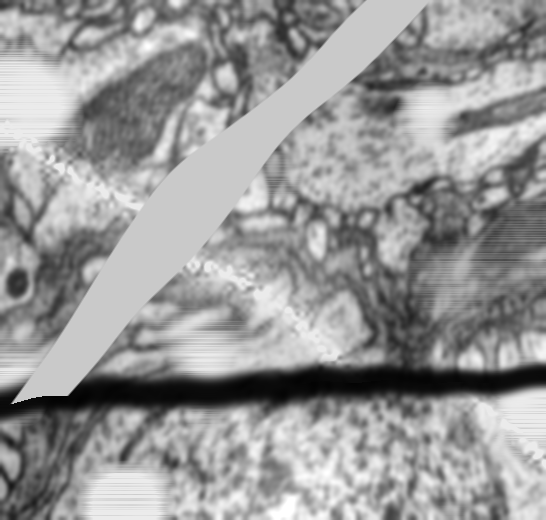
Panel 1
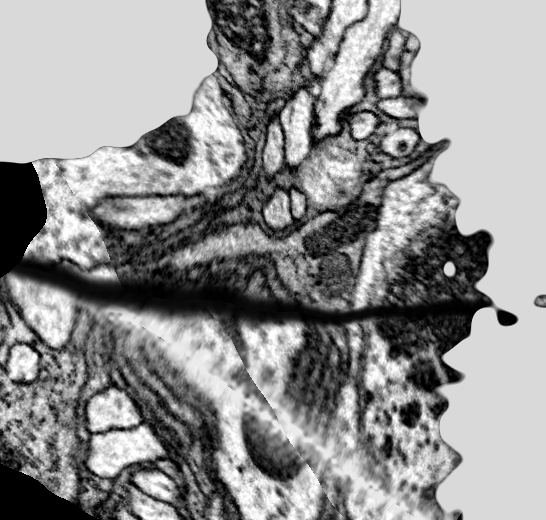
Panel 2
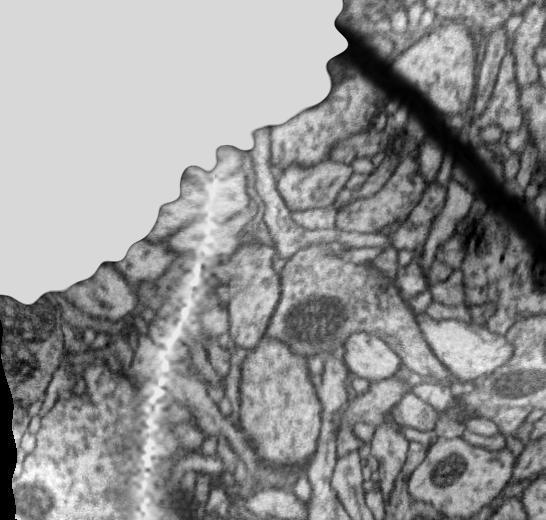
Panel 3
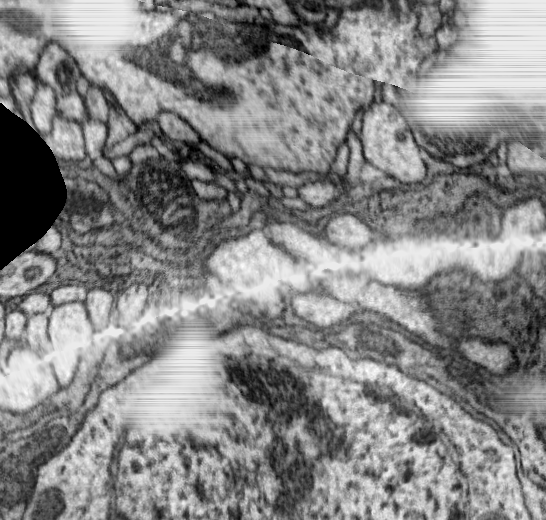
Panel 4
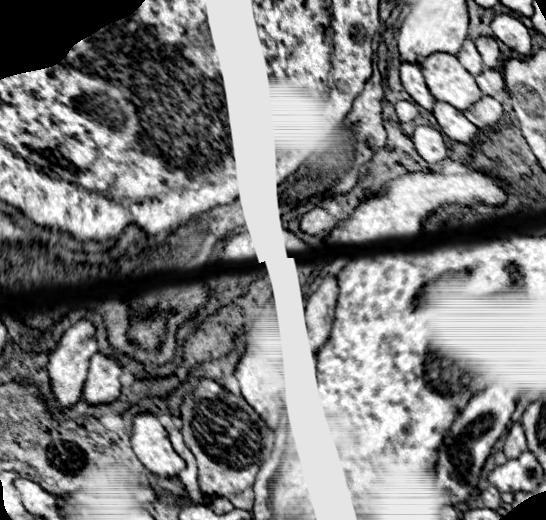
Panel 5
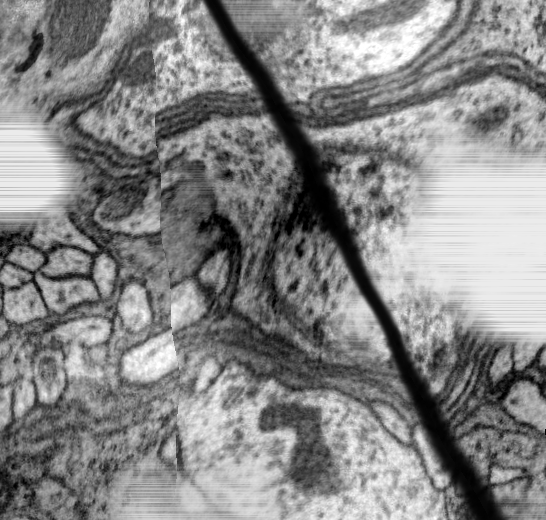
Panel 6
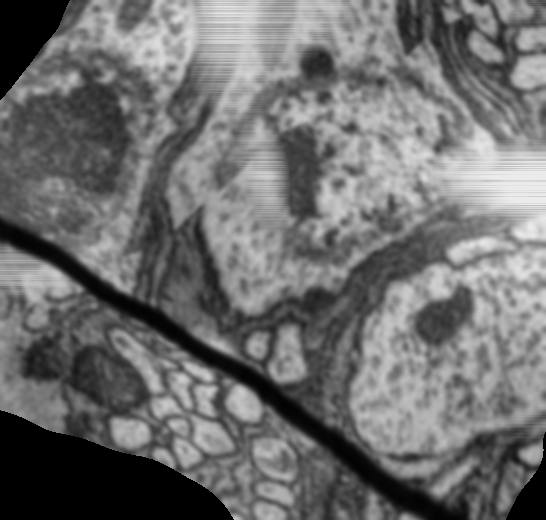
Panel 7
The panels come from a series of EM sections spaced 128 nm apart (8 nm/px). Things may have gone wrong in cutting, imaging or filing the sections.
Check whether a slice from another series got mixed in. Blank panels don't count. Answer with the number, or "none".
3

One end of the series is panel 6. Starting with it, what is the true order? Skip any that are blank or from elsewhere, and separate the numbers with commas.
6, 7, 2, 5, 4, 1

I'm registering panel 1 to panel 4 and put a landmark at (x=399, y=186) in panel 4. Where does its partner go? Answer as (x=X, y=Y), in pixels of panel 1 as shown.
(x=240, y=231)

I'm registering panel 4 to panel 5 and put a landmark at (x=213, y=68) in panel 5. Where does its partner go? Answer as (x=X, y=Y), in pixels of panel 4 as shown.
(x=241, y=446)

